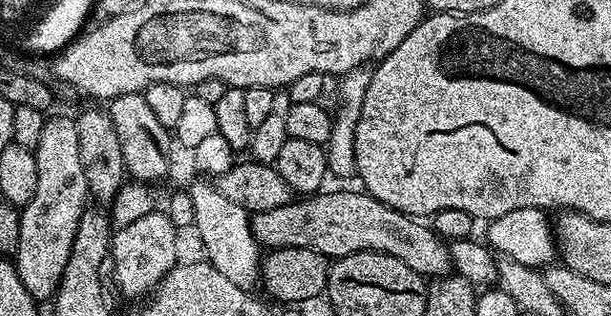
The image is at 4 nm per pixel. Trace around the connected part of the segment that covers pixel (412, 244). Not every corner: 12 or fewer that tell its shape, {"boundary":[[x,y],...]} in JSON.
{"boundary":[[362,189],[254,212],[264,248],[376,251],[452,270],[434,226]]}

